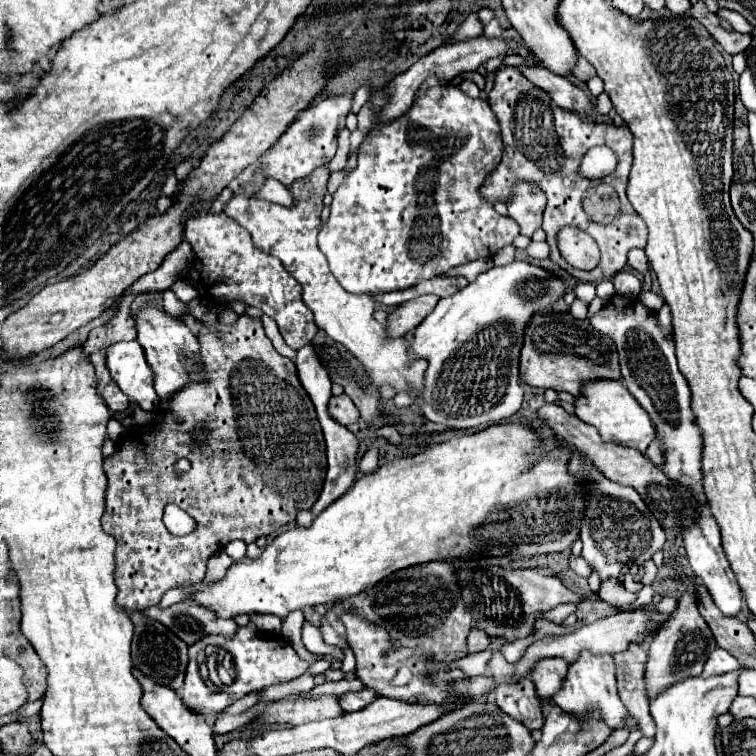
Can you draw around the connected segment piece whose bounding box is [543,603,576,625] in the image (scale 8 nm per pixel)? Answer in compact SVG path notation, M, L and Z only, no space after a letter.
M573 603L560 604L556 608L543 614L543 617L555 624L561 624L569 615L575 613L576 605Z

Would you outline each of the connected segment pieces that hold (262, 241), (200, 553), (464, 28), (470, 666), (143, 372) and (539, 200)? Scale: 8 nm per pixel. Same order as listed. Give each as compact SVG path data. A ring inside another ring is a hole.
M256 164L256 168L250 172L250 178L240 182L238 190L224 206L224 212L252 234L256 248L260 248L270 256L280 258L284 268L300 282L302 300L312 310L316 326L322 328L332 340L340 342L352 356L356 356L362 368L366 368L366 374L370 376L370 384L374 388L382 388L384 384L388 384L396 392L408 392L414 398L420 398L424 388L424 372L428 368L426 360L410 358L406 338L388 336L386 328L374 320L374 310L376 310L374 296L346 292L330 272L326 256L318 250L316 236L320 230L322 198L326 194L326 184L330 174L332 172L328 164L322 164L322 168L316 168L310 176L296 180L294 184L288 186L288 190L300 190L300 194L294 198L292 206L280 206L256 198L258 190L266 182L264 170L260 168L260 164Z
M242 314L234 324L206 324L200 322L200 332L198 332L198 344L200 344L200 352L196 356L184 356L182 362L188 370L190 382L180 388L178 392L174 392L168 398L168 408L160 410L160 420L154 426L130 426L126 428L124 436L116 442L116 452L112 456L108 456L104 460L104 472L108 476L108 490L106 490L106 514L102 516L102 526L108 534L112 534L116 538L116 552L114 552L114 580L118 586L118 596L116 602L124 608L124 610L144 610L148 606L156 606L160 602L160 598L164 596L166 590L178 586L178 584L192 584L192 582L200 582L206 574L206 564L208 558L214 556L218 550L222 550L228 542L232 540L244 540L246 544L256 542L258 536L268 536L272 532L276 532L280 526L292 522L298 514L298 510L304 508L312 508L312 504L316 502L322 484L324 484L324 476L326 476L326 446L324 446L324 436L322 436L322 428L320 422L316 418L316 410L312 400L308 398L306 390L302 388L298 374L296 374L296 366L290 358L280 356L270 338L266 336L262 322L258 318L252 318L248 314ZM178 458L188 458L192 468L186 474L176 474L174 472L174 462ZM166 504L178 504L184 512L188 512L194 520L196 520L196 530L188 536L174 536L166 530L164 522L162 522L162 512L166 508Z
M470 14L458 28L458 32L454 36L450 36L450 40L446 40L446 44L454 44L454 42L460 42L460 40L470 40L470 38L476 38L482 34L482 24L478 22L476 14Z
M495 638L486 650L453 661L446 665L445 670L458 667L470 677L483 675L490 658L492 658L493 654L498 651L498 648L504 644L507 644L507 642L502 640L502 638Z
M136 340L112 344L106 352L106 366L112 380L128 398L136 400L142 410L154 410L158 404L154 374L150 364L146 364L142 346Z
M518 180L510 190L510 200L506 206L508 214L520 224L520 234L532 236L534 230L542 226L546 194L542 194L542 188L536 182Z

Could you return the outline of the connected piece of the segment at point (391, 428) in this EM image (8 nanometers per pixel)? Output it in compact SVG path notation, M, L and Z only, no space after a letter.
M389 423L376 428L376 436L384 436L386 440L390 440L396 446L400 446L400 442L402 442L402 436L400 436L400 432L398 432L396 426Z

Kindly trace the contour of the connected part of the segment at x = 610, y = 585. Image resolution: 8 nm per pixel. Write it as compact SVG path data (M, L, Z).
M606 580L598 590L598 598L610 606L624 606L634 602L637 596L635 593L628 592L618 580Z

